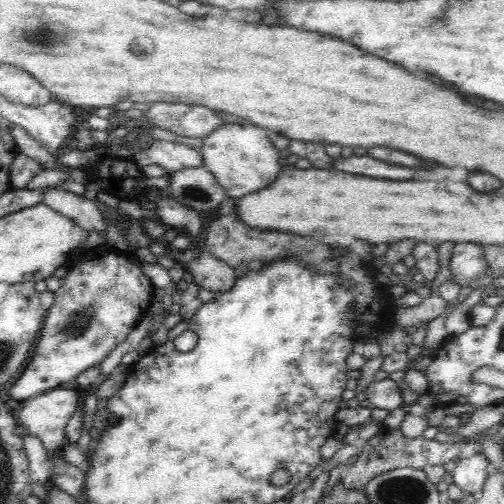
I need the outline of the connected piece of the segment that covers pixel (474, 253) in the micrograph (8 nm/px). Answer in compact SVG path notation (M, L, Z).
M460 242L454 245L450 259L450 280L460 289L468 286L472 280L484 276L486 267L483 244Z

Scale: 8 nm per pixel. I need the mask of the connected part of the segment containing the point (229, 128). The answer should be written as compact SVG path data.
M244 121L243 123L222 124L220 128L216 128L212 134L208 134L203 139L203 147L201 148L203 166L214 175L218 184L224 187L228 197L240 198L240 196L258 192L258 190L274 184L276 178L280 176L282 167L278 160L279 150L274 147L272 141L268 138L269 133L269 129L260 128L248 121Z

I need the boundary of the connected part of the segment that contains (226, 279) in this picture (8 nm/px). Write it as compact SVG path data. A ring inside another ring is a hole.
M206 250L199 257L183 265L190 271L199 288L205 288L215 294L232 290L236 282L234 269Z

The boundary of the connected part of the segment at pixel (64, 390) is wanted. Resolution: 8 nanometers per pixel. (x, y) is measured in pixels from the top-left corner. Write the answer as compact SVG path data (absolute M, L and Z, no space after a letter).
M73 385L59 386L55 390L44 392L34 396L31 400L24 402L21 406L20 416L17 422L20 427L26 430L27 435L38 438L48 454L51 456L60 455L68 445L66 441L66 426L68 420L78 409L78 394Z

